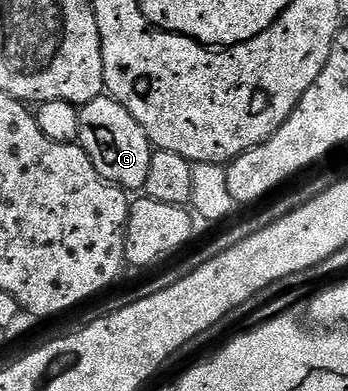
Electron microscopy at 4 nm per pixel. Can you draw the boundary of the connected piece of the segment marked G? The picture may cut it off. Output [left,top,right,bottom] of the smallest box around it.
[79,94,153,194]

